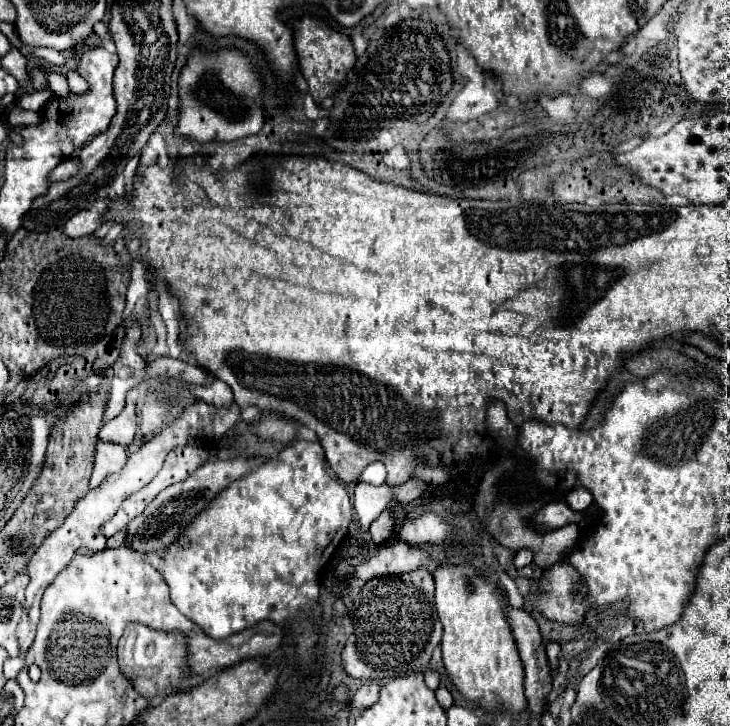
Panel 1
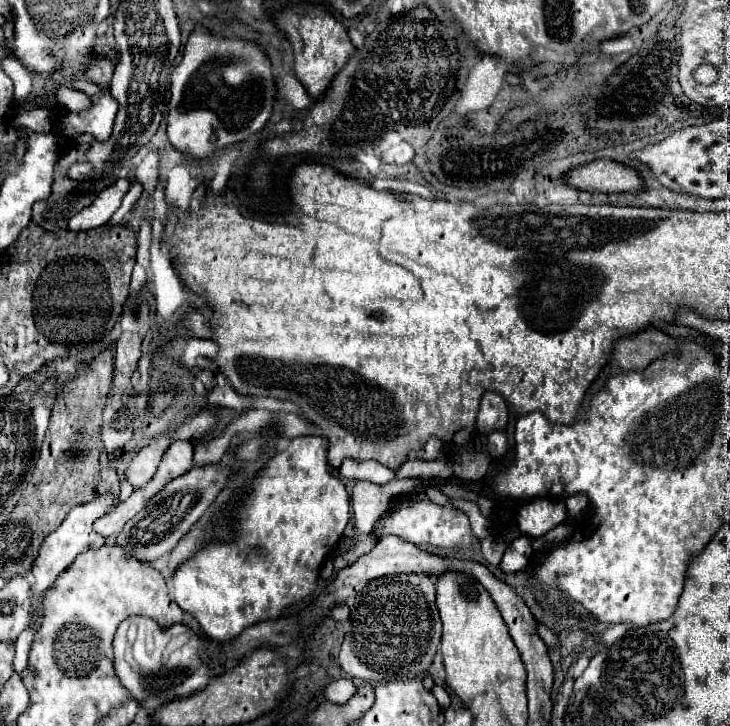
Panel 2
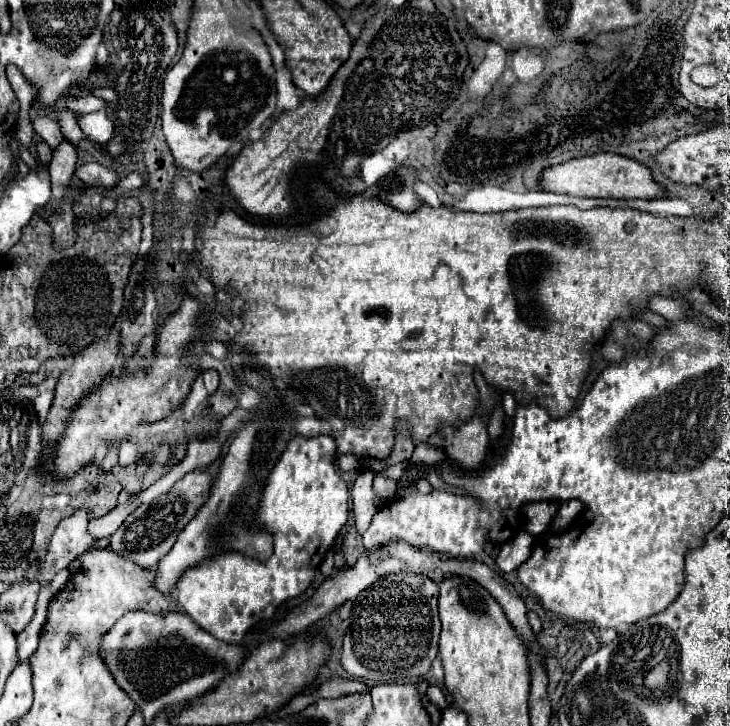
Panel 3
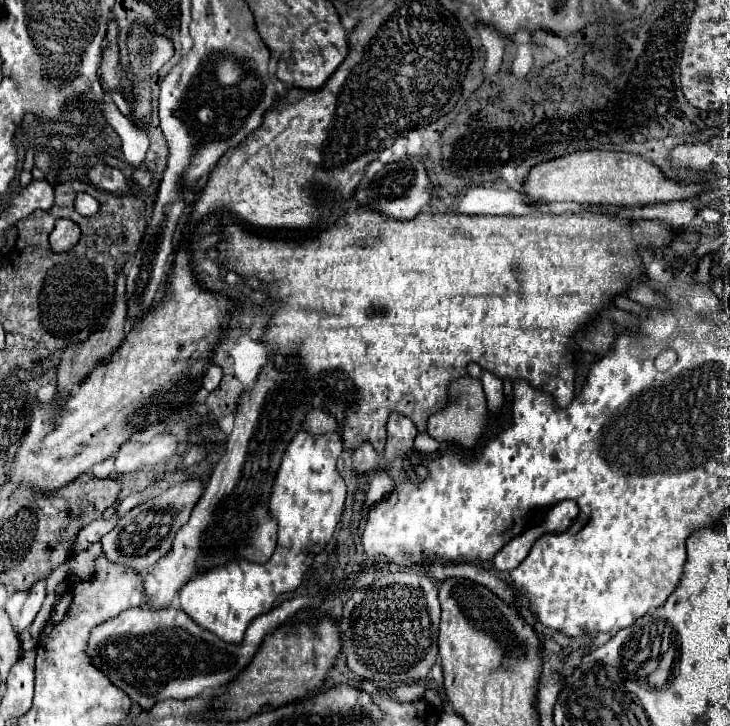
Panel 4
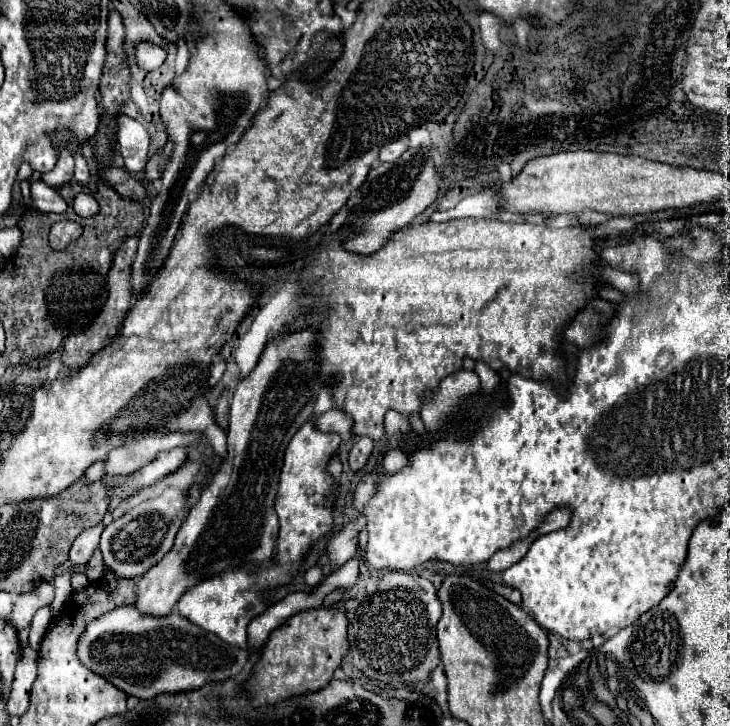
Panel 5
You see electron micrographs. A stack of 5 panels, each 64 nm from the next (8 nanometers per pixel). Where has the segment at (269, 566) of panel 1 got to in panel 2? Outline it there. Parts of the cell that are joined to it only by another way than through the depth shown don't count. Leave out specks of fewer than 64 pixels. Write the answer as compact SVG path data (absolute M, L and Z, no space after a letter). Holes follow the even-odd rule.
M302 436L290 440L290 446L278 452L254 480L252 492L240 500L240 508L234 516L238 518L238 540L234 544L210 544L210 548L200 550L182 564L172 578L168 578L168 588L172 588L176 604L192 614L206 636L216 642L234 640L250 626L250 622L278 618L288 604L300 602L314 592L318 570L334 551L332 546L342 538L350 520L348 492L342 480L334 476L328 466L328 440L324 436ZM250 546L260 546L264 554L250 550Z

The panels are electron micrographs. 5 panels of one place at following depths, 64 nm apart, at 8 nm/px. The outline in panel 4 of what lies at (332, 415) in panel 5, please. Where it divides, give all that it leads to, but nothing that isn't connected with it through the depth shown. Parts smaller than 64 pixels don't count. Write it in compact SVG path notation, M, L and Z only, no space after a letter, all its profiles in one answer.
M312 410L310 416L306 416L304 422L304 430L308 430L310 434L328 434L328 432L340 432L340 422L322 410Z

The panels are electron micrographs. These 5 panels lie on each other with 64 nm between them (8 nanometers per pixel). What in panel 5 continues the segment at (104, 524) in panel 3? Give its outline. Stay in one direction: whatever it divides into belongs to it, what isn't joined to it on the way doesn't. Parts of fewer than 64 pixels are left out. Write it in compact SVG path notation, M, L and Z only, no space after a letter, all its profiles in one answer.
M102 524L94 526L94 528L88 528L74 540L74 544L70 548L70 562L72 562L72 566L84 566L92 558L94 550L98 548L98 542L100 542L102 528L104 528Z

